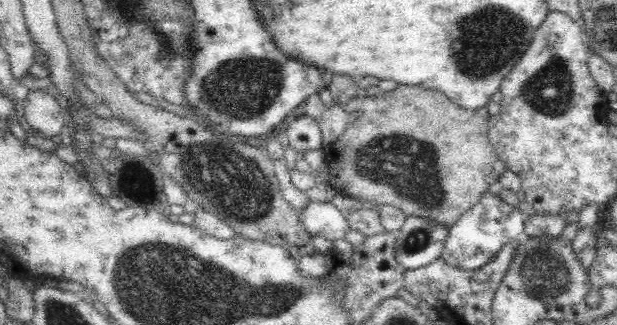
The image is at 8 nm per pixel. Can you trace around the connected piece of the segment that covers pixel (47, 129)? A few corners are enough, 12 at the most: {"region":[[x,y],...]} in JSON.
{"region":[[29,91],[24,118],[46,139],[60,135],[64,115],[54,97]]}

